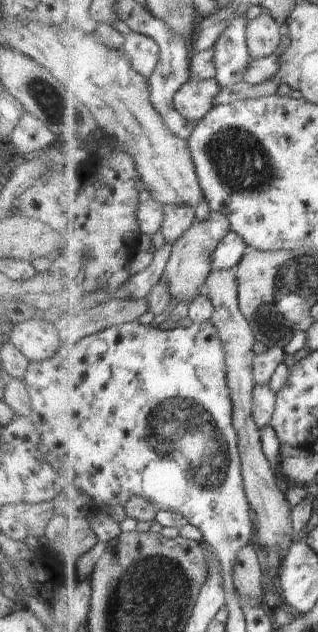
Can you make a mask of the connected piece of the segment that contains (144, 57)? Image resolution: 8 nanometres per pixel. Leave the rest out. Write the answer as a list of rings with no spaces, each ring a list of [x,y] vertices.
[[[133,32],[126,36],[123,50],[132,59],[133,67],[150,79],[161,59],[161,46],[153,37],[141,33]]]

